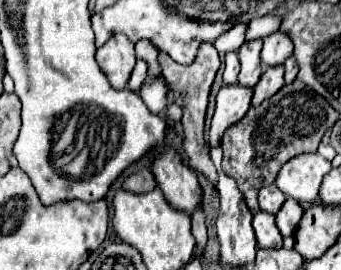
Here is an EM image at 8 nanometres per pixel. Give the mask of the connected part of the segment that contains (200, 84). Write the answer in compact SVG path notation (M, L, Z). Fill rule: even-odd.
M201 44L199 54L195 58L195 62L191 66L179 66L177 62L173 62L167 54L159 52L159 64L163 68L163 78L165 82L171 86L175 102L179 102L183 106L183 130L185 130L185 140L183 140L183 148L189 156L189 166L197 172L201 172L213 186L215 186L215 178L217 178L217 170L209 158L209 146L205 140L205 130L203 130L203 122L205 122L205 112L207 112L207 98L209 98L209 90L211 84L215 80L215 74L221 66L219 54L211 44Z

